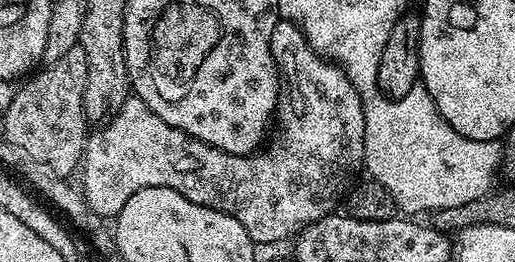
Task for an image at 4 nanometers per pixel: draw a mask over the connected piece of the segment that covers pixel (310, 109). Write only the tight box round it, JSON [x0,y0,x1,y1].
[80,19,366,245]

